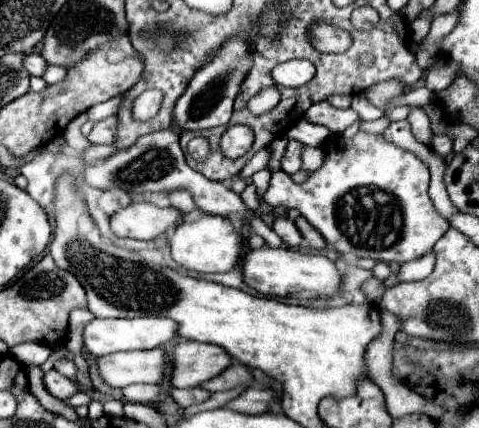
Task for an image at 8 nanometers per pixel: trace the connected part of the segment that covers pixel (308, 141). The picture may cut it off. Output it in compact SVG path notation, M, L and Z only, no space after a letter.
M298 119L290 129L288 129L288 139L296 139L304 145L310 145L310 147L322 147L330 141L332 133L326 129L326 127L320 127L320 125L312 125L308 123L306 119Z

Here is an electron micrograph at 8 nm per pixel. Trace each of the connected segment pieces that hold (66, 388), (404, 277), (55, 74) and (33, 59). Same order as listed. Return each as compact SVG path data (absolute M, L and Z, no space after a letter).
M48 371L44 375L44 387L48 393L52 393L56 399L66 399L70 395L74 395L78 391L78 385L70 379L66 379L64 375L60 375L58 371Z
M428 253L422 259L404 263L398 271L398 277L401 282L418 281L424 279L428 273L432 273L432 269L434 269L434 253Z
M48 65L46 71L44 71L44 75L42 75L42 79L44 79L46 83L58 83L58 81L64 79L64 75L66 75L66 69L64 69L64 67Z
M30 53L30 55L26 55L26 57L24 57L24 69L26 69L30 75L40 77L46 65L48 65L48 63L46 63L44 59L40 59L40 55L38 55L38 53Z

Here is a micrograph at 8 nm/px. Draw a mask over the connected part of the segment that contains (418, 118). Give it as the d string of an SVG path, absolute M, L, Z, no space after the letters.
M412 107L410 115L408 115L408 121L412 125L412 133L414 137L420 141L420 143L428 143L430 137L432 137L432 131L430 131L430 119L426 115L426 111L422 107Z

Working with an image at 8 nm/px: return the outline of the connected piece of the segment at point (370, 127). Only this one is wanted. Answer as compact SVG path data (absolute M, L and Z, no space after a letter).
M380 117L380 119L376 119L376 121L366 121L366 123L360 123L360 131L364 131L364 133L372 133L372 135L378 135L378 133L382 133L386 127L388 127L388 119L386 117Z

